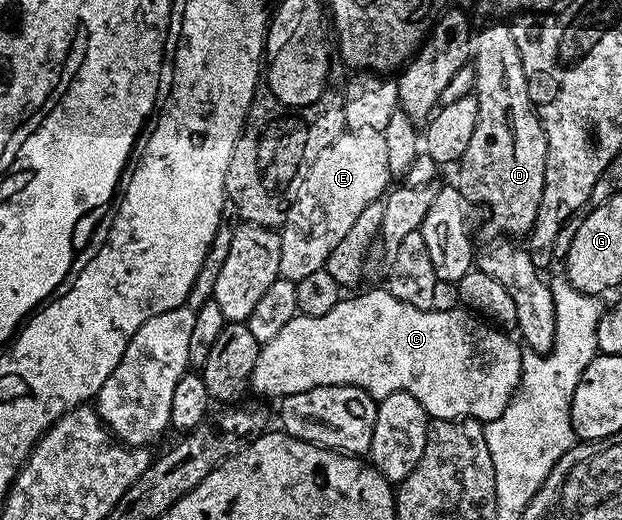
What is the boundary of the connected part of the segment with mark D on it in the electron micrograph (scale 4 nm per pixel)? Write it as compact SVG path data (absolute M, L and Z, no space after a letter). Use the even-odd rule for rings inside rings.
M488 22L474 36L474 67L478 102L478 126L462 157L468 184L476 196L481 196L492 211L496 228L508 238L524 238L538 218L538 202L546 182L548 143L540 116L528 93L518 42L514 42L511 27L504 22Z

